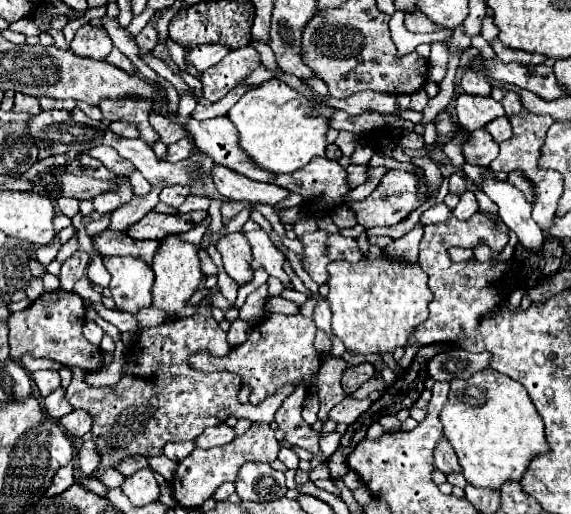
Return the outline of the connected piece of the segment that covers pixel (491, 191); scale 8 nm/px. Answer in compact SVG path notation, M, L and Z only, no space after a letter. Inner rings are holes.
M485 174L483 192L499 206L501 220L517 234L519 242L529 252L541 252L545 236L537 222L531 218L531 204L525 200L523 192L509 182L499 182L491 174Z

